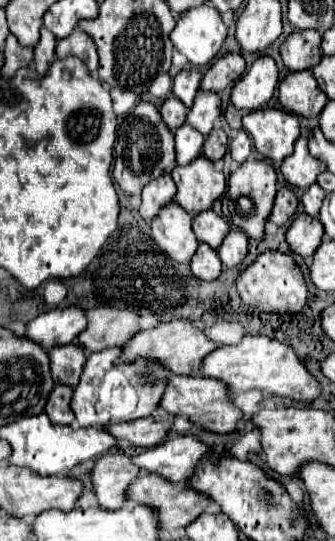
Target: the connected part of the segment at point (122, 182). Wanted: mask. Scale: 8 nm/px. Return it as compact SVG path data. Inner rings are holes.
M139 102L137 108L125 116L121 128L119 128L119 136L117 136L117 142L115 142L115 164L113 164L113 180L119 184L121 190L133 194L133 196L139 196L141 194L141 188L153 180L153 178L159 178L163 172L171 172L173 168L177 166L175 162L175 150L173 150L173 134L171 130L167 128L167 124L163 122L157 106L153 106L151 102Z

